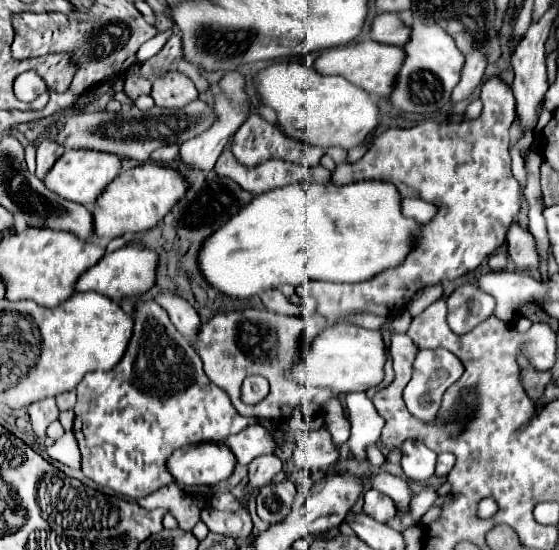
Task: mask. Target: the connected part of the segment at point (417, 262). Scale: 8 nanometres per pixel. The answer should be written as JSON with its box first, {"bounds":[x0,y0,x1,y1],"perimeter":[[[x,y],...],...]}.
{"bounds":[309,76,519,324],"perimeter":[[[497,76],[489,78],[481,88],[483,112],[477,120],[449,124],[427,120],[413,128],[389,128],[381,136],[377,136],[369,148],[369,152],[355,164],[339,164],[331,182],[335,184],[351,184],[359,180],[387,180],[393,182],[401,196],[419,198],[425,202],[433,202],[439,212],[437,216],[421,228],[421,236],[415,242],[413,252],[403,262],[403,266],[387,270],[367,282],[359,284],[333,284],[333,282],[309,282],[309,292],[317,298],[317,312],[327,318],[329,324],[337,324],[351,314],[371,312],[379,316],[395,316],[399,310],[405,310],[409,300],[429,284],[443,282],[447,278],[459,278],[471,270],[475,270],[483,258],[493,254],[503,242],[507,234],[507,226],[517,220],[519,212],[519,182],[511,174],[511,158],[509,158],[509,126],[515,120],[515,98],[507,84],[503,84]]]}

